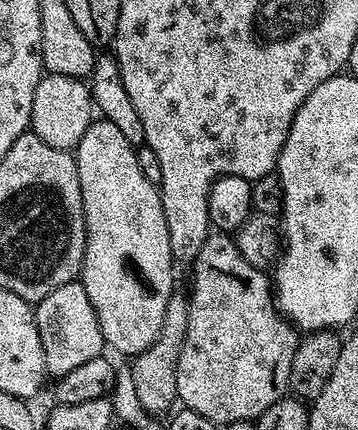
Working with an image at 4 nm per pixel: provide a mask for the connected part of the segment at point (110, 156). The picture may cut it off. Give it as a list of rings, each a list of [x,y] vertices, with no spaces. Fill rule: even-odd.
[[[93,119],[92,125],[88,127],[86,134],[82,134],[78,146],[74,149],[74,155],[78,166],[78,182],[82,182],[82,206],[86,222],[86,250],[78,280],[86,290],[86,298],[90,298],[90,306],[94,306],[94,314],[98,314],[98,326],[104,335],[105,345],[109,349],[113,348],[114,351],[121,352],[125,358],[131,358],[142,350],[146,350],[146,346],[150,346],[150,342],[158,338],[158,330],[162,330],[162,314],[166,314],[166,302],[170,302],[174,291],[174,285],[172,285],[174,261],[170,250],[170,230],[166,230],[166,214],[162,210],[160,189],[150,182],[150,178],[146,178],[146,174],[142,174],[142,166],[138,166],[136,148],[130,142],[126,142],[126,137],[119,132],[118,126],[114,126],[114,122],[109,120]]]

